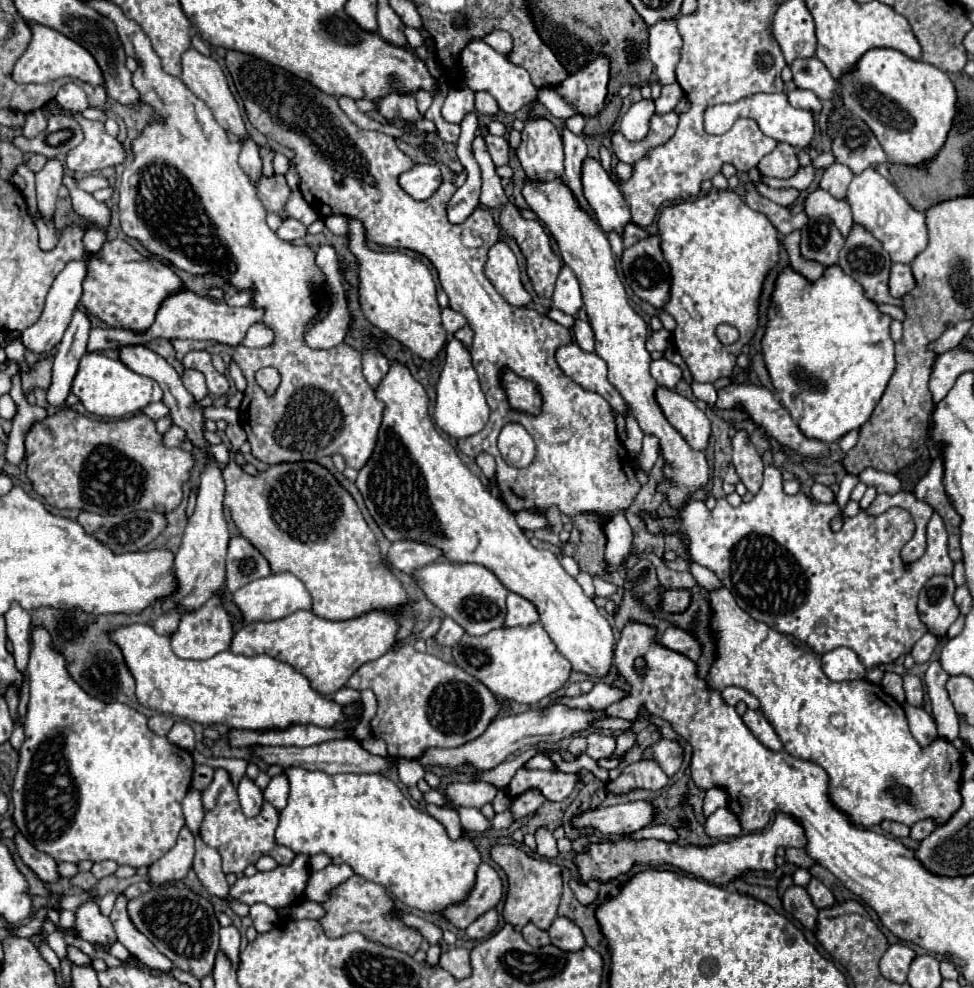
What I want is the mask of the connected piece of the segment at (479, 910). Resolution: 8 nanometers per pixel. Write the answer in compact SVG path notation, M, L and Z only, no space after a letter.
M481 864L477 868L477 880L469 896L459 904L447 906L443 910L443 918L455 928L467 928L473 920L477 920L501 900L501 890L503 886L499 874L489 864Z

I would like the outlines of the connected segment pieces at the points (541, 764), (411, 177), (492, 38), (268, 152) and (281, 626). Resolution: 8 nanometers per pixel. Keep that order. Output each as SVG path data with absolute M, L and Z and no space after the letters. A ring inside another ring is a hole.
M539 752L533 758L529 758L527 764L525 764L525 768L531 768L531 770L549 770L549 772L557 770L555 762L549 758L547 752Z
M415 164L409 172L403 172L399 178L399 184L403 190L407 190L409 196L413 196L415 200L427 200L441 184L441 170L437 164Z
M503 30L489 32L487 36L483 36L483 42L485 42L485 44L489 44L491 48L495 48L495 50L497 50L497 52L501 52L501 54L511 52L511 48L513 48L511 34L509 34L509 32L503 32Z
M259 146L259 154L263 160L263 174L269 178L273 176L273 158L275 158L275 150L269 146Z
M299 610L281 620L245 624L233 636L231 652L243 656L267 654L275 660L287 662L297 672L307 676L317 692L331 696L347 684L347 680L359 666L377 660L395 646L399 626L399 614L387 610L371 610L363 616L341 622L319 618L311 610Z

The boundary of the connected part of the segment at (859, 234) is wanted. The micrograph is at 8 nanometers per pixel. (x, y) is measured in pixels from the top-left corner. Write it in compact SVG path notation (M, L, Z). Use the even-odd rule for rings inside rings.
M853 224L849 236L845 238L845 246L839 252L839 266L843 268L845 274L849 274L851 278L855 278L863 288L867 298L871 298L873 302L883 302L883 304L895 304L901 306L903 300L895 298L889 294L889 272L891 272L891 258L887 256L887 250L883 248L883 244L879 244L879 240L875 240L875 236L871 236L871 232L867 232L867 228L863 228L861 224Z

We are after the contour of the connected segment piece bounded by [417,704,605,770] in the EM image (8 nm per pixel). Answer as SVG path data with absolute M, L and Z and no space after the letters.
M555 704L547 710L537 708L529 710L523 714L513 714L513 716L503 716L491 722L491 726L475 740L459 746L459 748L427 748L423 756L417 758L417 762L423 768L429 766L443 766L443 768L457 768L461 764L471 764L477 770L491 770L503 760L507 760L513 752L517 752L523 746L535 746L535 744L553 744L559 742L561 738L567 738L571 734L577 734L581 730L589 728L589 722L597 716L605 716L605 712L583 712L583 710L571 710L567 706Z

